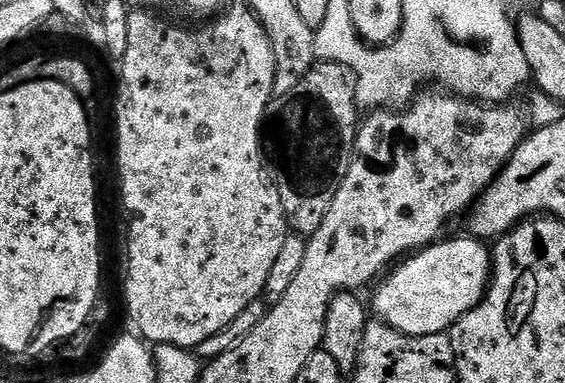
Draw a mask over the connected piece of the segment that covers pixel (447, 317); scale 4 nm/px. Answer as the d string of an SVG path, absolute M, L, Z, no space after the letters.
M475 237L463 238L445 238L405 258L401 267L377 289L372 303L370 299L375 318L402 334L451 332L462 316L482 302L492 277L489 248Z

